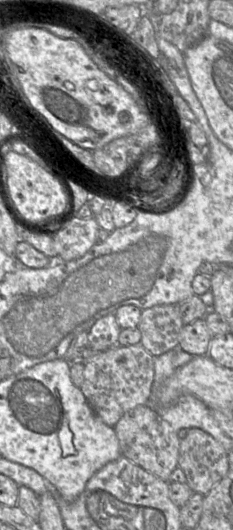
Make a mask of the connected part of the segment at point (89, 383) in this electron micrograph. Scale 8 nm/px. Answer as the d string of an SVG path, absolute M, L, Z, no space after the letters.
M140 343L116 345L87 357L80 389L91 408L107 425L114 427L125 412L152 403L154 358Z

